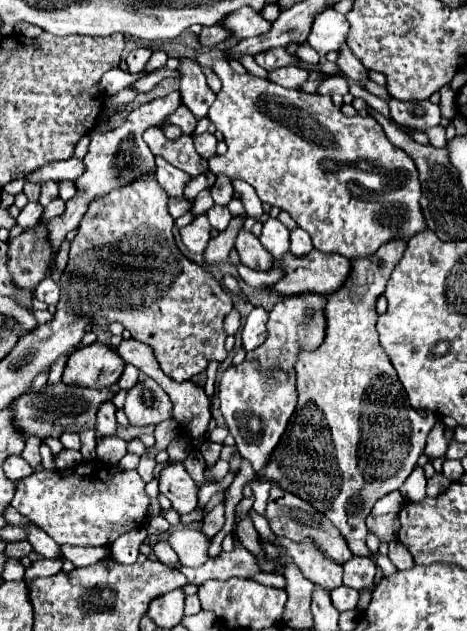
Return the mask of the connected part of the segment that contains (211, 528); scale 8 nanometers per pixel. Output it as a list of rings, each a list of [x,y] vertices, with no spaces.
[[[222,500],[220,504],[216,504],[210,512],[206,512],[204,514],[204,526],[202,526],[202,532],[208,536],[208,538],[212,538],[214,534],[218,534],[220,530],[222,530],[222,526],[224,526],[224,522],[226,522],[226,516],[224,516],[224,502],[226,500]]]

